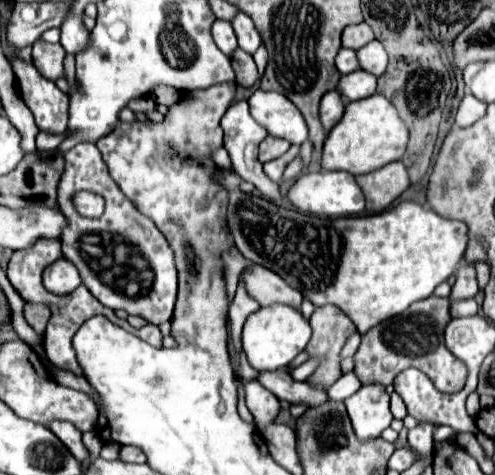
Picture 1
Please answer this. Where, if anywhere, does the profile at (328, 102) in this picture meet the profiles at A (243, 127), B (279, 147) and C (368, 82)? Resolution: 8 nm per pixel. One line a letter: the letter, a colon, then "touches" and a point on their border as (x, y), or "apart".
A: apart
B: apart
C: touches (340, 96)

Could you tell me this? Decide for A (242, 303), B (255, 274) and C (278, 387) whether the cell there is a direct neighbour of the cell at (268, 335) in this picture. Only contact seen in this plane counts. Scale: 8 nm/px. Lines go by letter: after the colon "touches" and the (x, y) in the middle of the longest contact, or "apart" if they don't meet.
A: touches (244, 324)
B: touches (281, 304)
C: touches (273, 369)

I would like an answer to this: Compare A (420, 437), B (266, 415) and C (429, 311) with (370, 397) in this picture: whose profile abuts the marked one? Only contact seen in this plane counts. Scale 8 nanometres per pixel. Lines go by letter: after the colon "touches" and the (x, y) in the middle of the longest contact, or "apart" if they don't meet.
A: apart
B: apart
C: touches (375, 382)

